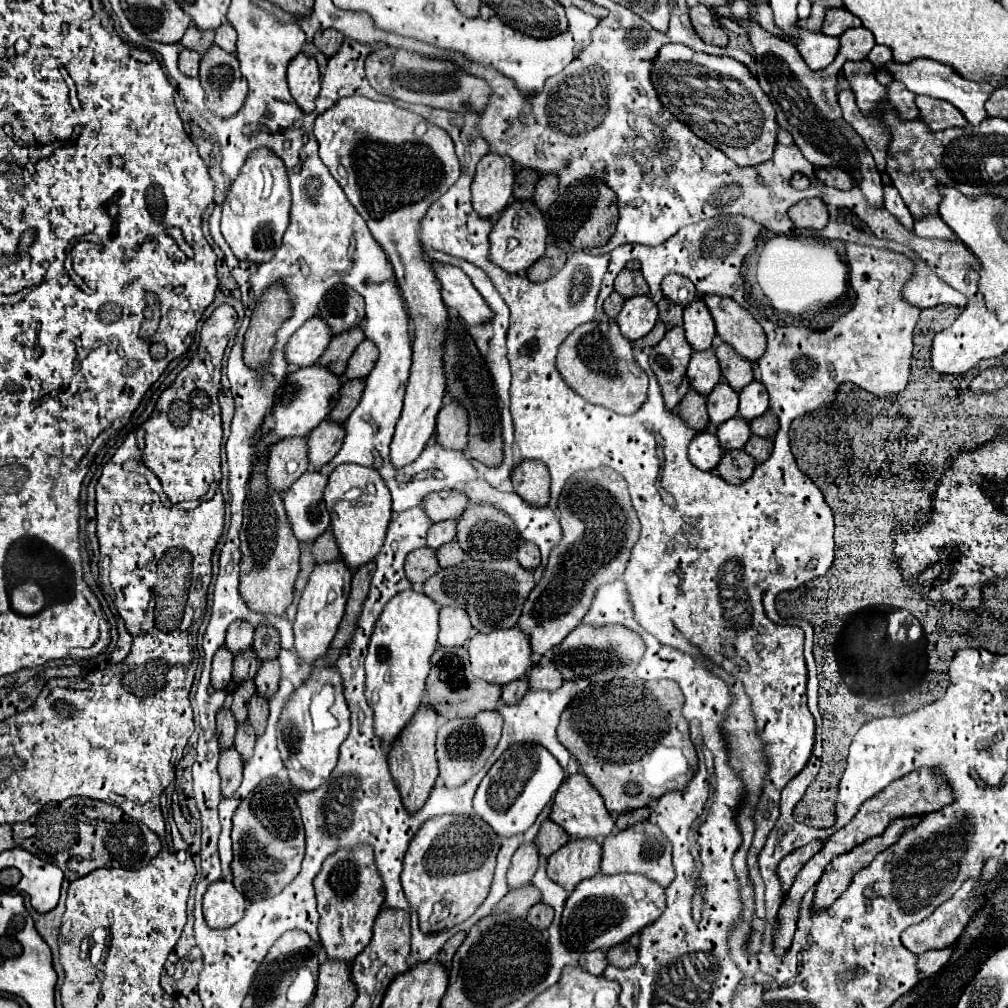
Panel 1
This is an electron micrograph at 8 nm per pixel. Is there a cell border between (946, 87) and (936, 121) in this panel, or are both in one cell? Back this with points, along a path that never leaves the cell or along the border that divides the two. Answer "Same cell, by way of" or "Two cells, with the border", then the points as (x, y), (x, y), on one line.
Two cells, with the border (917, 96), (925, 95), (948, 101), (948, 103), (954, 105), (964, 115), (968, 120), (968, 124)

